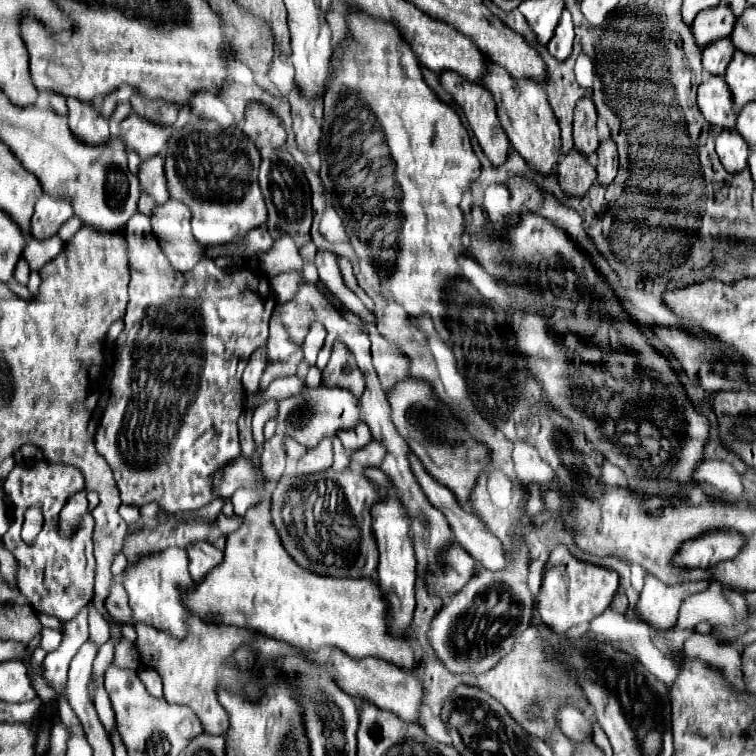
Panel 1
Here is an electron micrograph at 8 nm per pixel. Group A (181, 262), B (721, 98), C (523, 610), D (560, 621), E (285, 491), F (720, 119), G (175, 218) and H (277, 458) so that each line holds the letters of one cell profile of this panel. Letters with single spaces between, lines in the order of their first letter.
A G
B F
C
D
E
H

